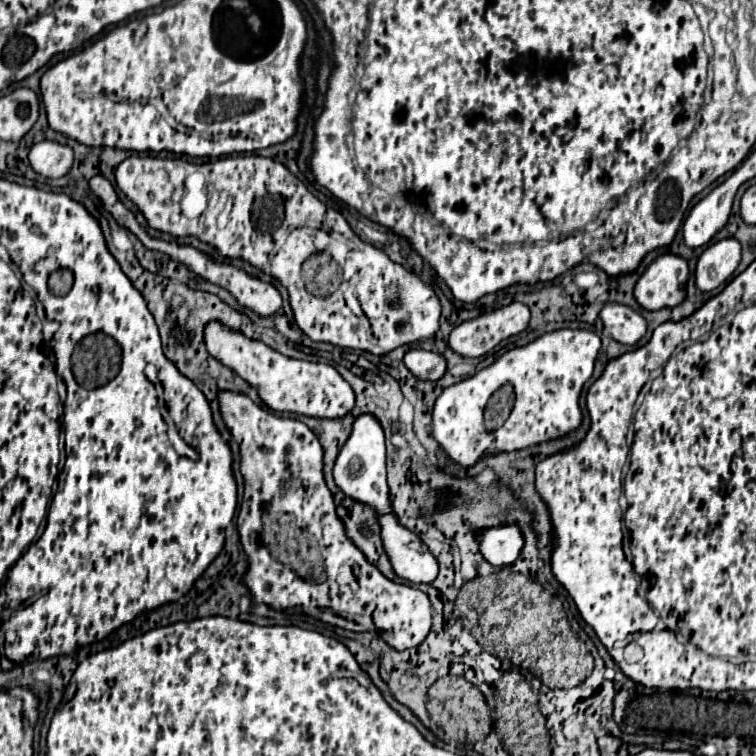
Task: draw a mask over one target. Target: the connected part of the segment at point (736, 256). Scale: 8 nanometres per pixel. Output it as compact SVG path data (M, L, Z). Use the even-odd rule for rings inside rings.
M723 238L703 250L695 270L697 288L703 292L725 284L741 262L741 244L735 238Z

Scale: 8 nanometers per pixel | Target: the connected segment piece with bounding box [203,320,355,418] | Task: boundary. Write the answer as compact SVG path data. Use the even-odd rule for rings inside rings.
M211 320L209 324L205 324L203 338L209 354L221 360L245 382L255 386L259 398L275 412L293 412L315 418L341 418L355 404L355 394L351 386L329 364L289 358L269 348L261 340L249 340L245 334L225 328L225 324L221 324L219 320Z

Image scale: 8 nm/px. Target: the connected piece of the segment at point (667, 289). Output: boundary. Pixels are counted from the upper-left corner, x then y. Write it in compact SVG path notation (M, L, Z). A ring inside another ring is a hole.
M657 256L635 284L635 298L645 310L677 306L685 300L689 266L681 256Z

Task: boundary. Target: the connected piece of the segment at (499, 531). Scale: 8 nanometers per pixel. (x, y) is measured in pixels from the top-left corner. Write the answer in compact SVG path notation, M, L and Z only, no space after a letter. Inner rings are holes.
M503 522L499 526L487 526L473 530L479 542L479 552L491 566L513 564L525 544L523 530L517 522Z

